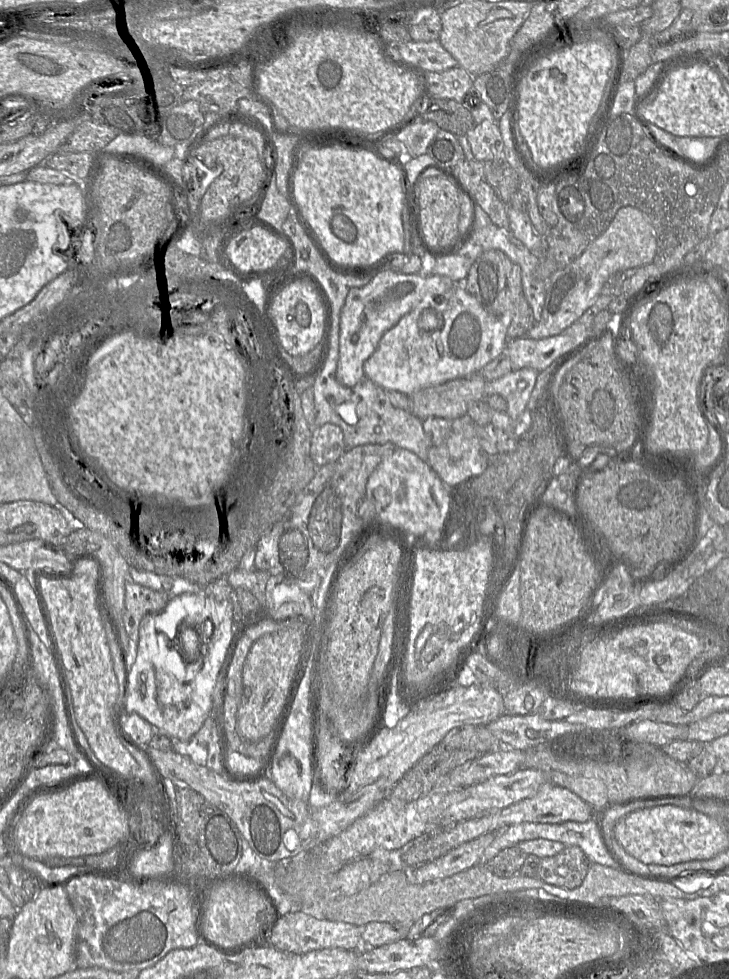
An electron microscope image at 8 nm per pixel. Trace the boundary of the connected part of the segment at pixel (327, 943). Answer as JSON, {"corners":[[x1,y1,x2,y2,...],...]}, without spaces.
{"corners":[[293,911,281,915,269,933,267,944,279,950,297,954,324,948,354,950,359,954,359,952,375,948,368,947,363,941,360,927,341,921,319,919,302,911]]}

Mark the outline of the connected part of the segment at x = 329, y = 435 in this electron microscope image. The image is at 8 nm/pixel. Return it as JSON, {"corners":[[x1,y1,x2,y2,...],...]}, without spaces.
{"corners":[[327,423,314,428,310,453,318,467,335,462,346,450,339,426]]}

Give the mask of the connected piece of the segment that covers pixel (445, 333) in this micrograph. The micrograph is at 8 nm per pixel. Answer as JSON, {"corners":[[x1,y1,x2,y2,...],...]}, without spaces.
{"corners":[[465,280,454,282,455,292,448,301,445,312,436,310,434,299,437,296,425,296,413,311,402,317,382,336,374,353,364,363,367,378,382,389,395,390,410,396,424,388,478,373,504,352,511,311,501,317,494,317,465,289]]}

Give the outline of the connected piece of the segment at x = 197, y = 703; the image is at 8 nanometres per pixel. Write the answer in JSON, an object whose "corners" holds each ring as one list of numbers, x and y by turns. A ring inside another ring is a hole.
{"corners":[[197,592,192,594,181,594,170,599,166,607,157,614,148,614,140,622,139,635,137,644,137,654,134,662,130,665,128,673,128,691,126,696,125,711,128,713,134,713,142,717,149,724,151,724,157,732,164,733,170,738,174,738,183,742,190,741,194,735,202,727,205,720,213,715,213,701,212,693,213,689,218,681,220,671,224,669,225,662,227,660,228,651,231,646,234,637,234,622,232,603,230,600,215,601,214,598,206,596,203,592],[182,626,189,626,195,629,197,633,198,643,194,649,189,652,180,651,179,646,176,645,176,639,179,635,179,630]]}

